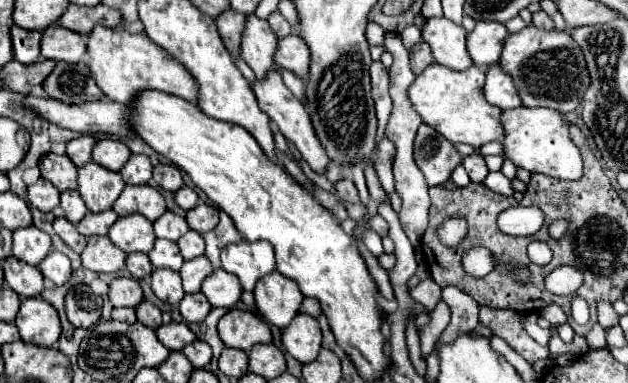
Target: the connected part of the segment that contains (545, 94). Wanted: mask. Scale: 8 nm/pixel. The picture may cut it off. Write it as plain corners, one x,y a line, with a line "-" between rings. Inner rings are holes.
529,25
519,33
511,33
507,35
499,63
507,73
511,73
521,101
527,107
551,107
561,113
575,111
591,85
585,55
569,31
547,31

